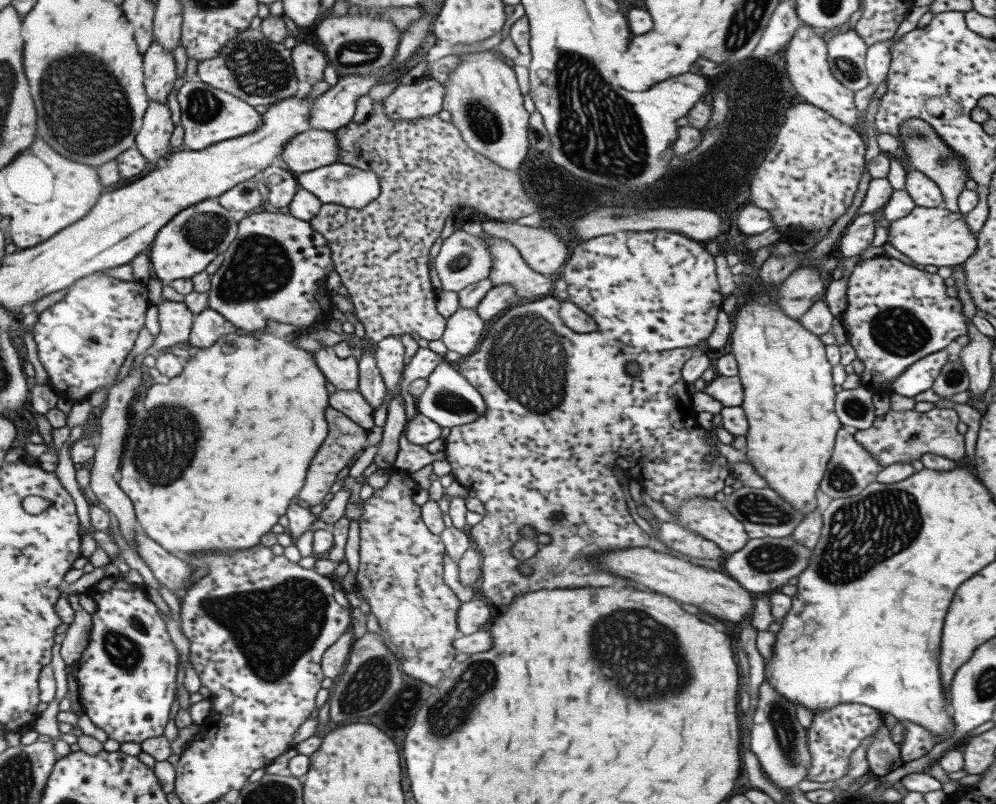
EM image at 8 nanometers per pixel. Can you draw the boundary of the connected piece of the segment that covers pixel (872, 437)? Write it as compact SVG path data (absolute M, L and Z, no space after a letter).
M936 408L927 412L892 411L888 410L881 416L876 416L869 428L853 430L853 438L871 456L878 460L882 468L896 462L909 463L910 460L919 459L922 454L931 453L957 462L965 456L964 435L957 433L958 416L955 409Z

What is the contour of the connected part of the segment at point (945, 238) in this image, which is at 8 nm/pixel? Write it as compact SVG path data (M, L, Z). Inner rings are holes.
M914 206L911 212L903 218L892 220L886 231L885 243L907 256L914 265L948 266L951 268L961 265L976 247L976 237L968 229L964 215L959 212L949 212L942 206Z

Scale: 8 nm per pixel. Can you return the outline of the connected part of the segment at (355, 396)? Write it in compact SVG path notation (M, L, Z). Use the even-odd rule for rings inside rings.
M336 390L327 394L327 406L341 412L349 420L368 431L373 428L373 408L356 390Z

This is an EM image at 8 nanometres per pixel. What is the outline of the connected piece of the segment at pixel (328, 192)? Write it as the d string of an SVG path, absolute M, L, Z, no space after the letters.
M339 162L298 174L296 177L299 188L316 196L322 204L338 204L345 208L359 210L380 193L379 181L373 171L361 170Z

